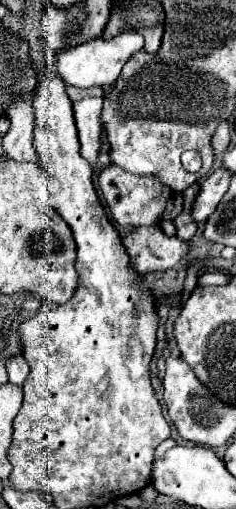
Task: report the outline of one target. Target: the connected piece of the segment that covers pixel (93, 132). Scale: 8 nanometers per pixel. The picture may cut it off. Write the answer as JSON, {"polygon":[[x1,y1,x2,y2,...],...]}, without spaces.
{"polygon":[[83,97,81,101,73,103,73,111,75,111,75,125,79,131,79,141,81,141,81,155,95,165,99,147,101,147,101,123,99,123,99,115,101,115,101,107,103,107,103,99,101,97]]}

